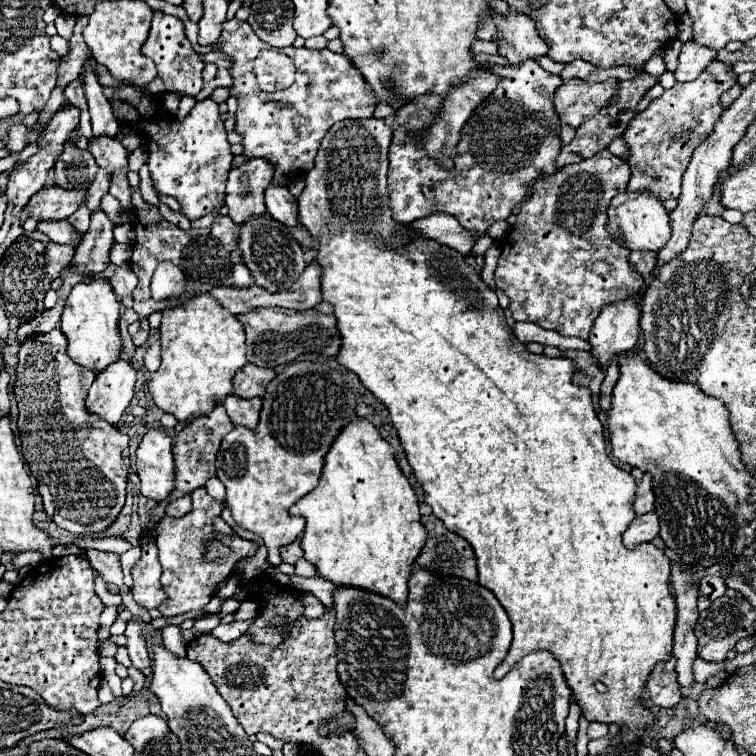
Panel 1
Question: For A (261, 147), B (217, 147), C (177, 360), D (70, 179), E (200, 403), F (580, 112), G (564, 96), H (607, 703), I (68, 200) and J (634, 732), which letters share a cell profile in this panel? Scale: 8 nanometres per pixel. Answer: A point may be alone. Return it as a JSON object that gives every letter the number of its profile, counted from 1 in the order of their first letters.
{"A":1,"B":2,"C":3,"D":4,"E":3,"F":5,"G":5,"H":6,"I":7,"J":6}

